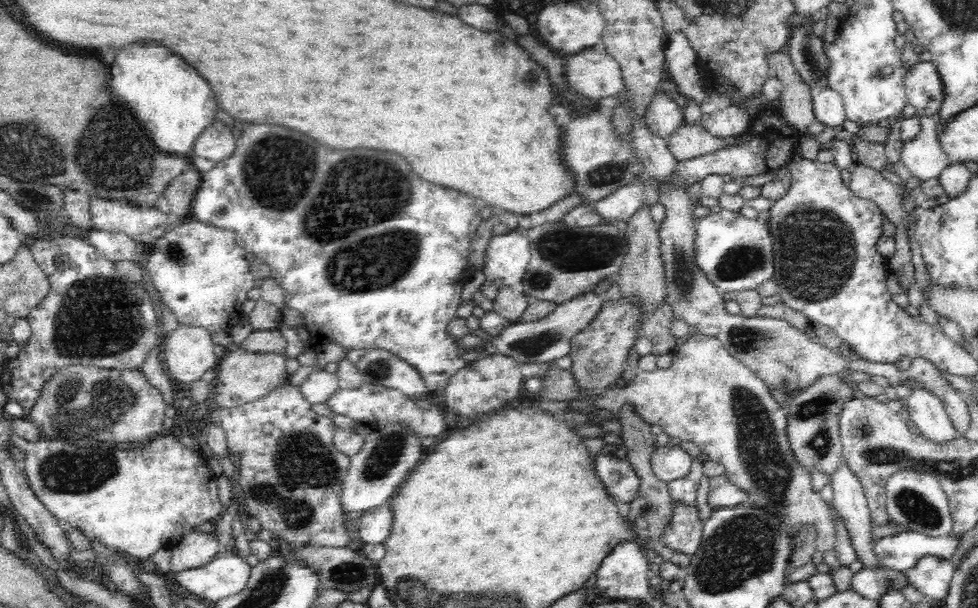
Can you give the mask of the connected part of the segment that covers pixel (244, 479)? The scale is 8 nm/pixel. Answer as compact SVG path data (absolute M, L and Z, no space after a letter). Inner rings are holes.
M286 380L248 404L234 408L210 406L207 422L222 428L227 435L229 455L240 455L240 468L236 480L244 494L244 506L251 517L260 521L261 528L275 534L277 542L295 546L324 546L347 548L346 525L343 522L341 491L350 467L350 457L334 446L336 425L330 417L322 417L312 411L306 402L301 386L288 385Z

